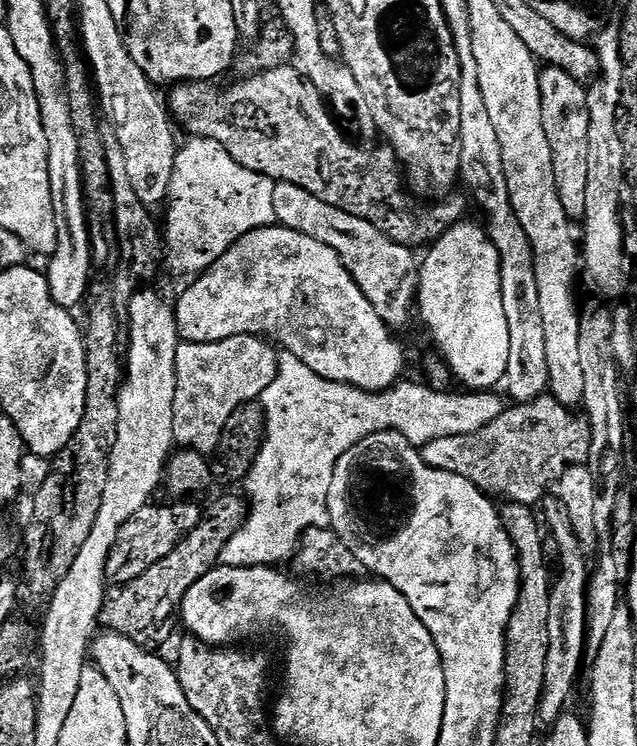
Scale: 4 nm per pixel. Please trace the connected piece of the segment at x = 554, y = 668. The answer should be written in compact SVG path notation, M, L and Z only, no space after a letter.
M553 502L548 508L548 524L556 535L556 544L561 548L560 560L564 563L564 572L568 580L557 579L550 594L550 620L548 626L548 649L546 650L546 678L540 699L540 718L545 725L556 723L559 716L565 715L568 699L572 696L572 687L576 684L576 675L580 672L580 659L585 659L585 632L587 630L587 598L585 589L589 569L586 561L580 557L582 547L576 532L571 526L567 510L559 502Z

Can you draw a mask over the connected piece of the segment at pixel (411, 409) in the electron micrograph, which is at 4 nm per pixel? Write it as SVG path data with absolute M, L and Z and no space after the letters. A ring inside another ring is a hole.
M284 352L280 356L278 374L262 397L264 414L267 417L264 442L256 464L242 484L250 501L248 517L242 530L238 530L238 534L234 534L230 542L226 542L226 550L222 550L220 555L220 564L226 568L262 568L283 565L283 560L291 561L295 557L300 537L305 532L312 528L327 528L333 523L328 499L332 496L332 483L336 484L338 480L338 458L342 458L342 454L346 454L350 446L362 442L362 438L370 438L370 434L379 432L396 431L404 435L411 444L423 446L435 439L481 430L493 422L494 418L498 418L506 407L505 401L500 401L495 396L497 393L492 390L458 396L444 392L448 390L437 390L427 383L404 383L397 382L383 392L367 392L349 384L322 378L314 374L314 370L310 370L310 366L306 366L306 362L302 362L294 353Z

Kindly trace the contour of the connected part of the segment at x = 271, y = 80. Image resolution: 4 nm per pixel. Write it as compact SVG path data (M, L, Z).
M291 66L271 69L230 84L229 88L219 88L219 83L206 80L177 83L171 89L173 92L166 96L166 107L173 121L189 132L189 137L218 142L228 150L231 160L246 166L249 174L265 176L282 184L302 186L302 190L310 190L314 198L322 198L322 202L363 220L372 218L374 204L386 204L396 212L414 212L417 205L406 191L402 165L391 145L381 144L372 150L360 150L340 133L342 128L339 123L324 124L330 119L326 101L298 70Z

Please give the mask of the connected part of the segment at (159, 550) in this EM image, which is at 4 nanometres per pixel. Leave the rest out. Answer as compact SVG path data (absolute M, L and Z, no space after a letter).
M196 502L156 503L144 504L142 510L135 512L126 522L126 526L122 526L118 542L114 542L114 550L108 559L106 576L109 581L116 584L134 582L138 574L146 574L146 570L150 570L154 562L162 562L162 558L166 558L166 554L170 554L174 546L178 546L178 542L182 542L182 538L190 530L194 530L194 526L198 526L202 508Z

